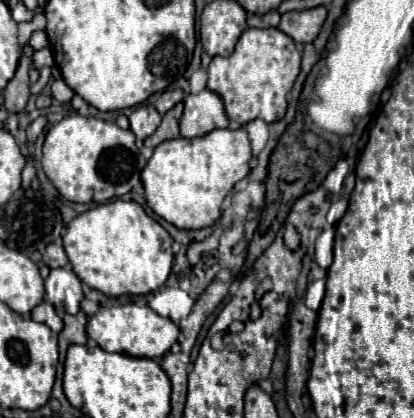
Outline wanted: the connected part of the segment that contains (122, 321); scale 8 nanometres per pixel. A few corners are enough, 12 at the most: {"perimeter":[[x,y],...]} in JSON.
{"perimeter":[[135,302],[101,307],[87,335],[103,351],[163,357],[179,327]]}

